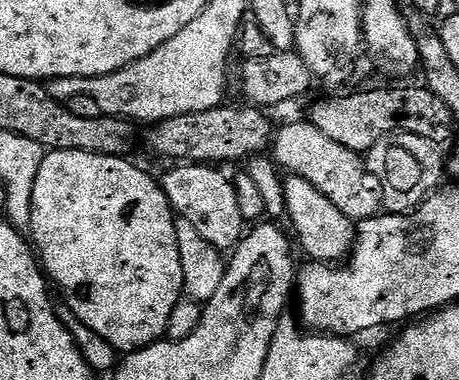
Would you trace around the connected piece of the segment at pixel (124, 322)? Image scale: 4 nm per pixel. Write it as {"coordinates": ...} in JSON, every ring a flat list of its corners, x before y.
{"coordinates":[[80,150,47,151,43,156,46,157,43,158,42,164,37,165,38,173,32,190,32,218,28,232,45,275,52,281,55,289,58,287,62,291,62,296,66,299,63,300,65,307,70,308,72,314,76,314,76,318,80,318,80,322,88,326,88,330,96,330,96,334,100,334,104,342,112,342,119,354,138,352,150,344,158,343,166,336,168,318,172,318,176,302,184,296,184,270,180,266,180,246,176,246,176,213,170,206,166,191,157,179,153,180,144,169,137,168,130,158,101,156]]}

